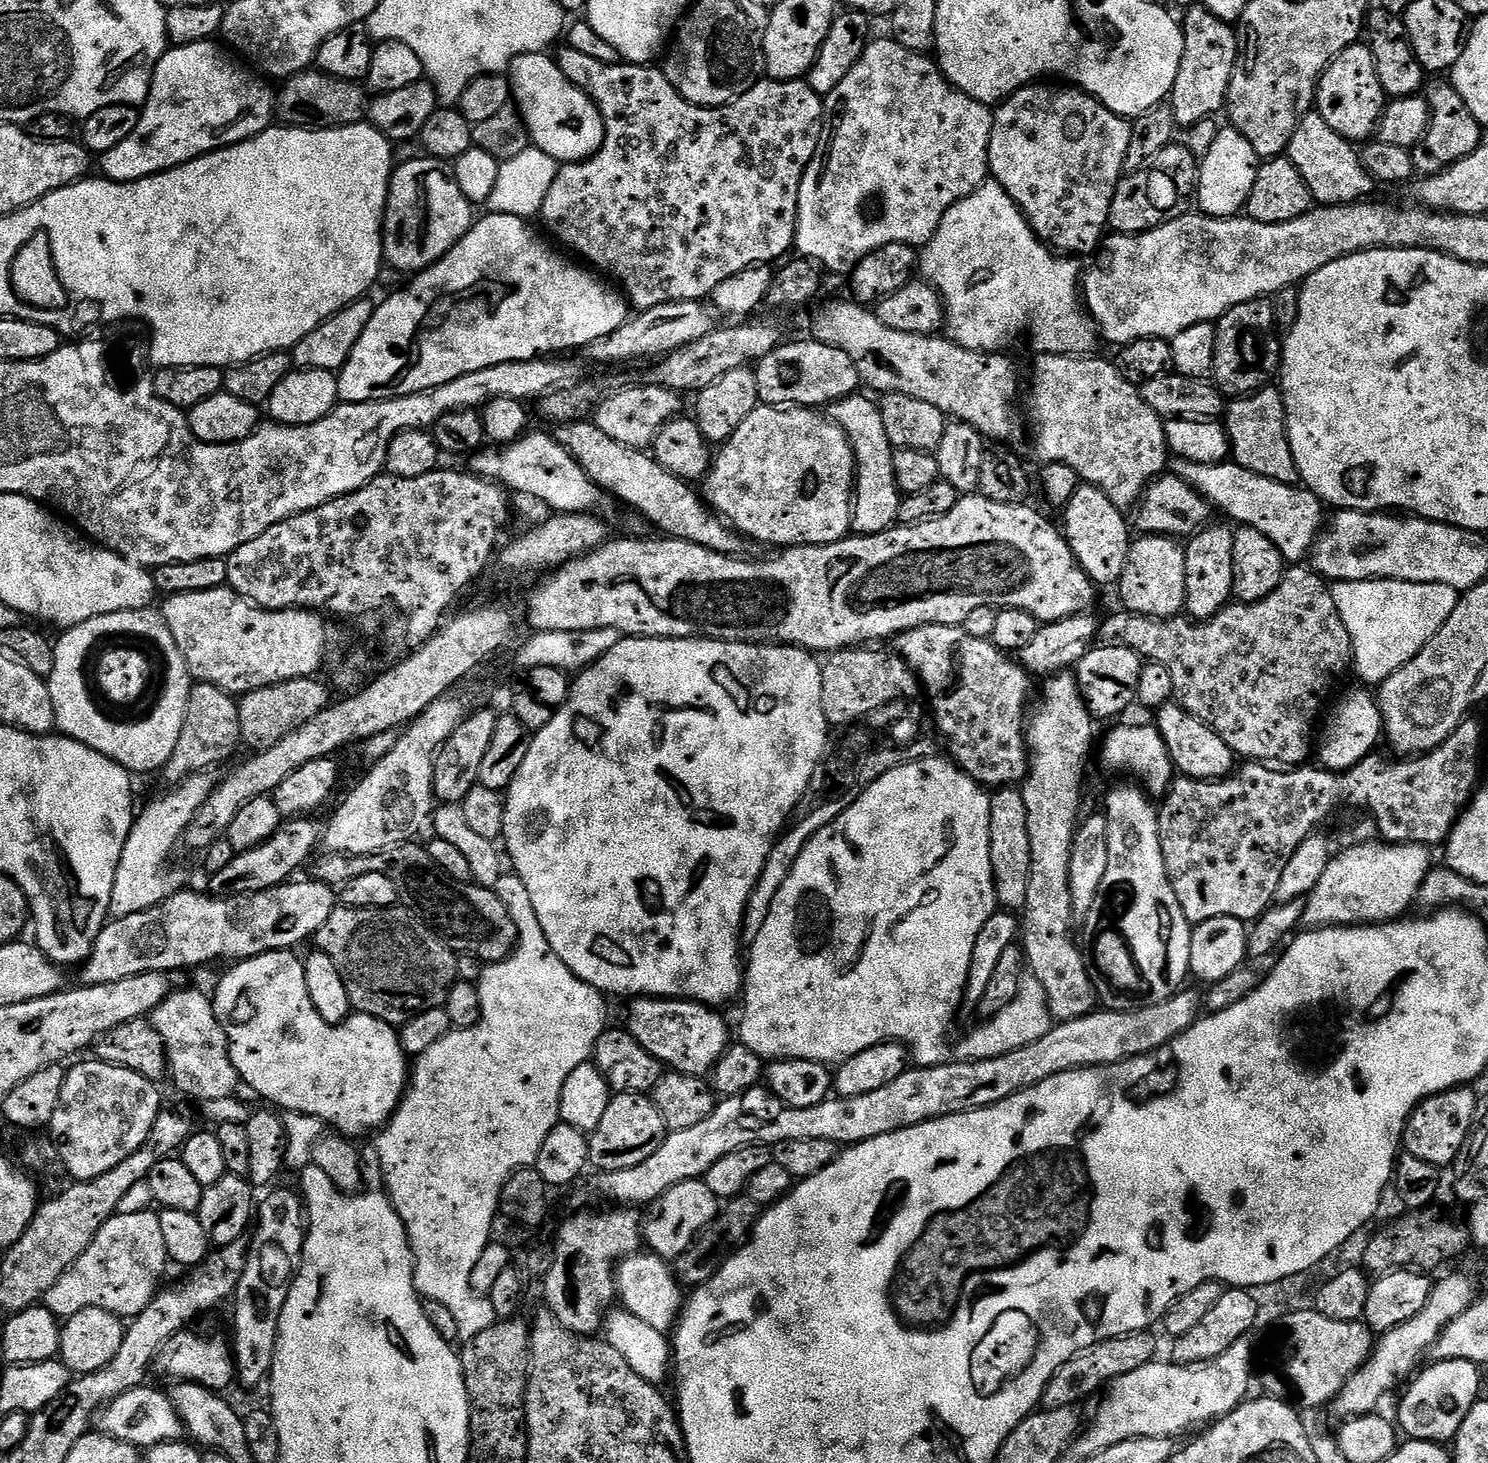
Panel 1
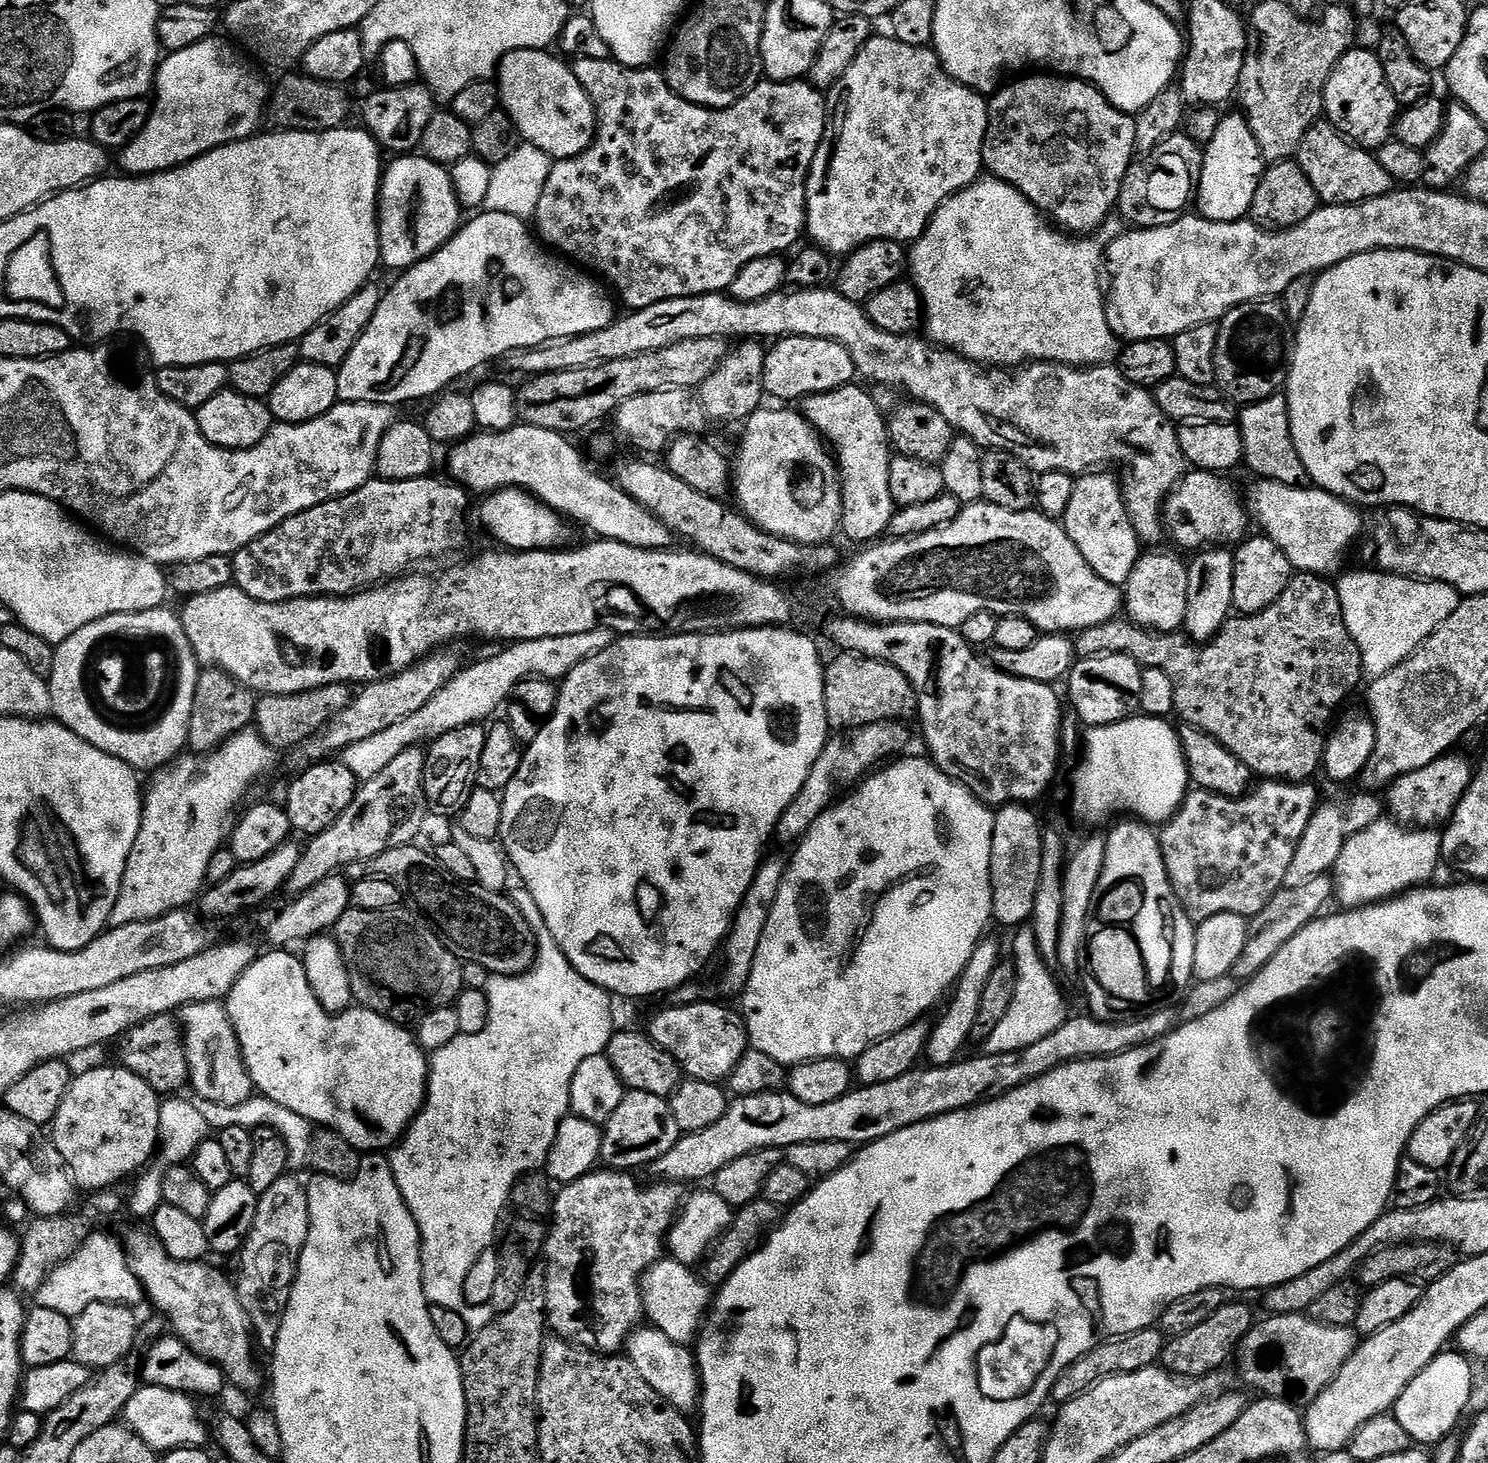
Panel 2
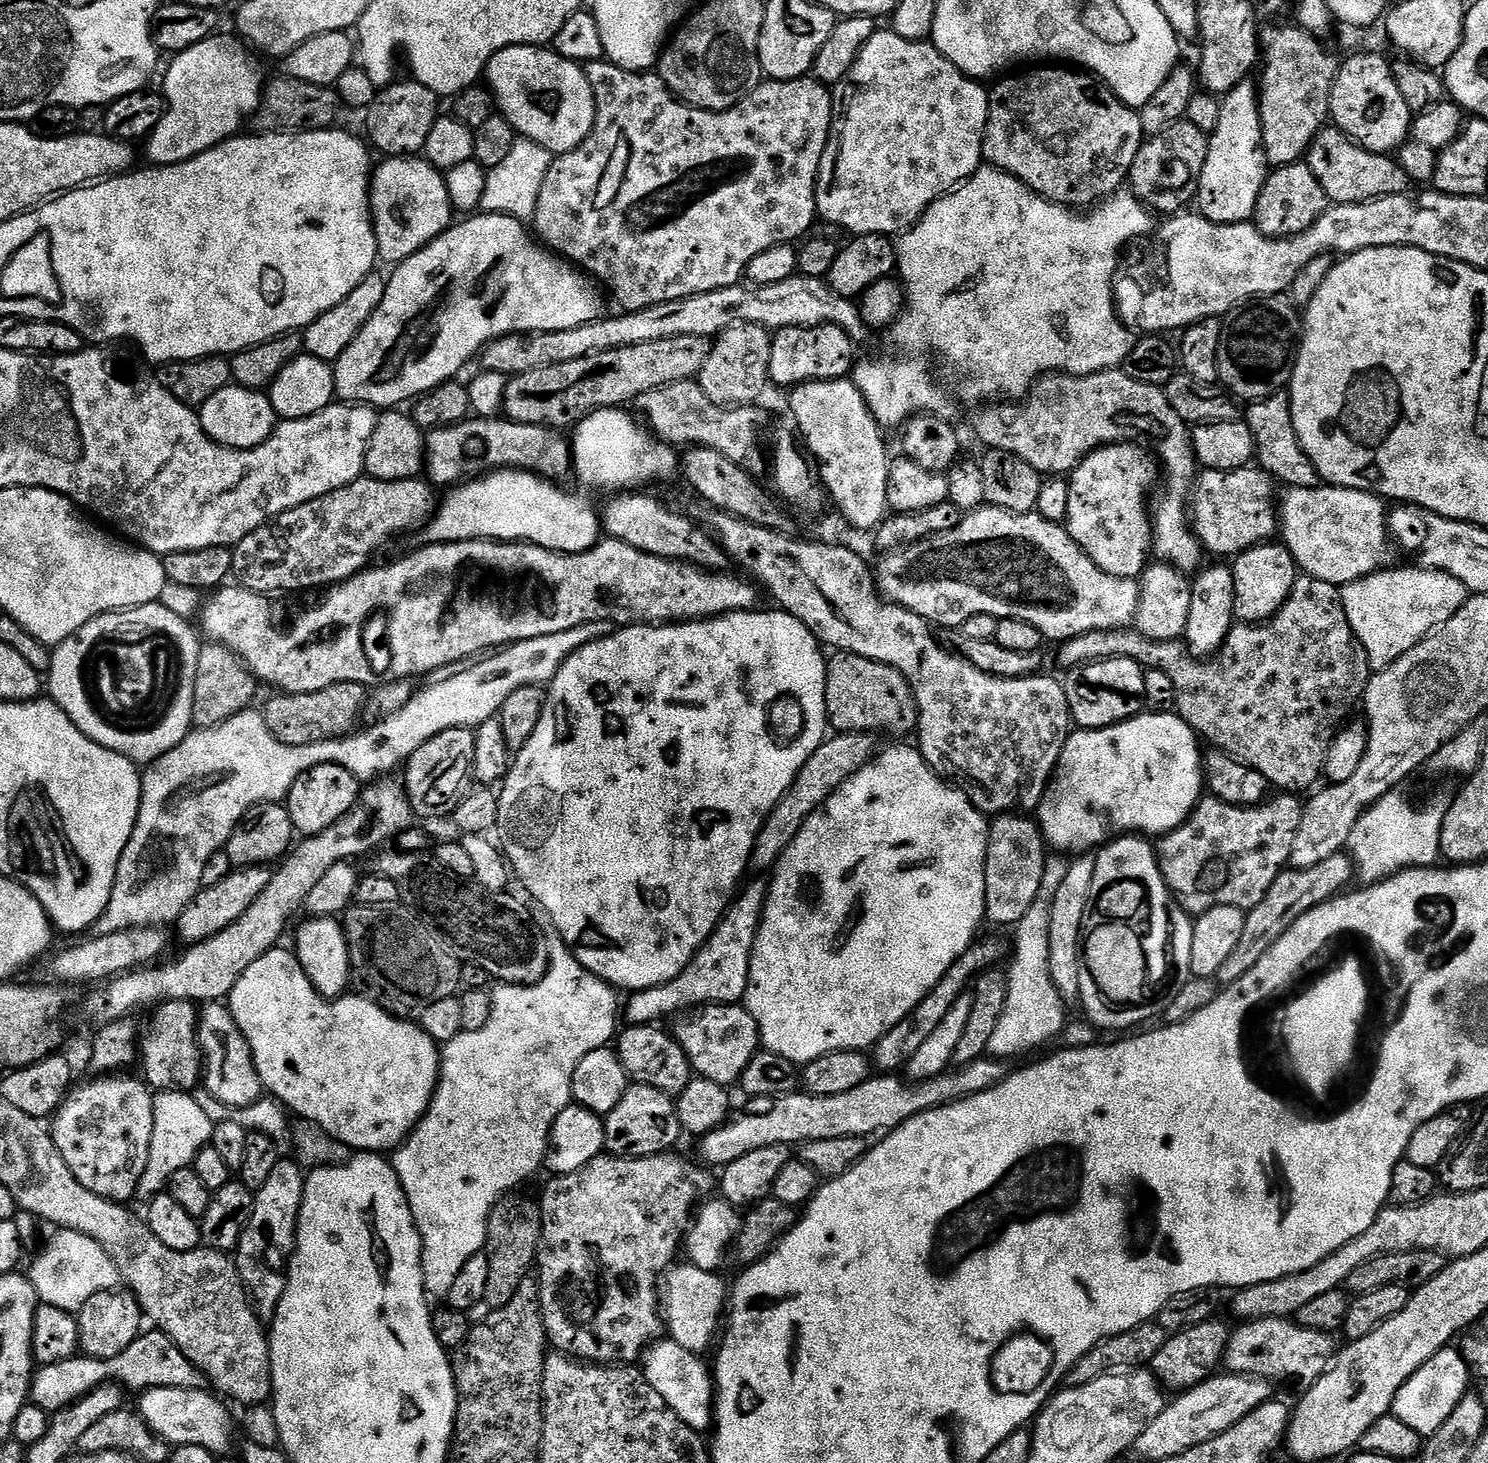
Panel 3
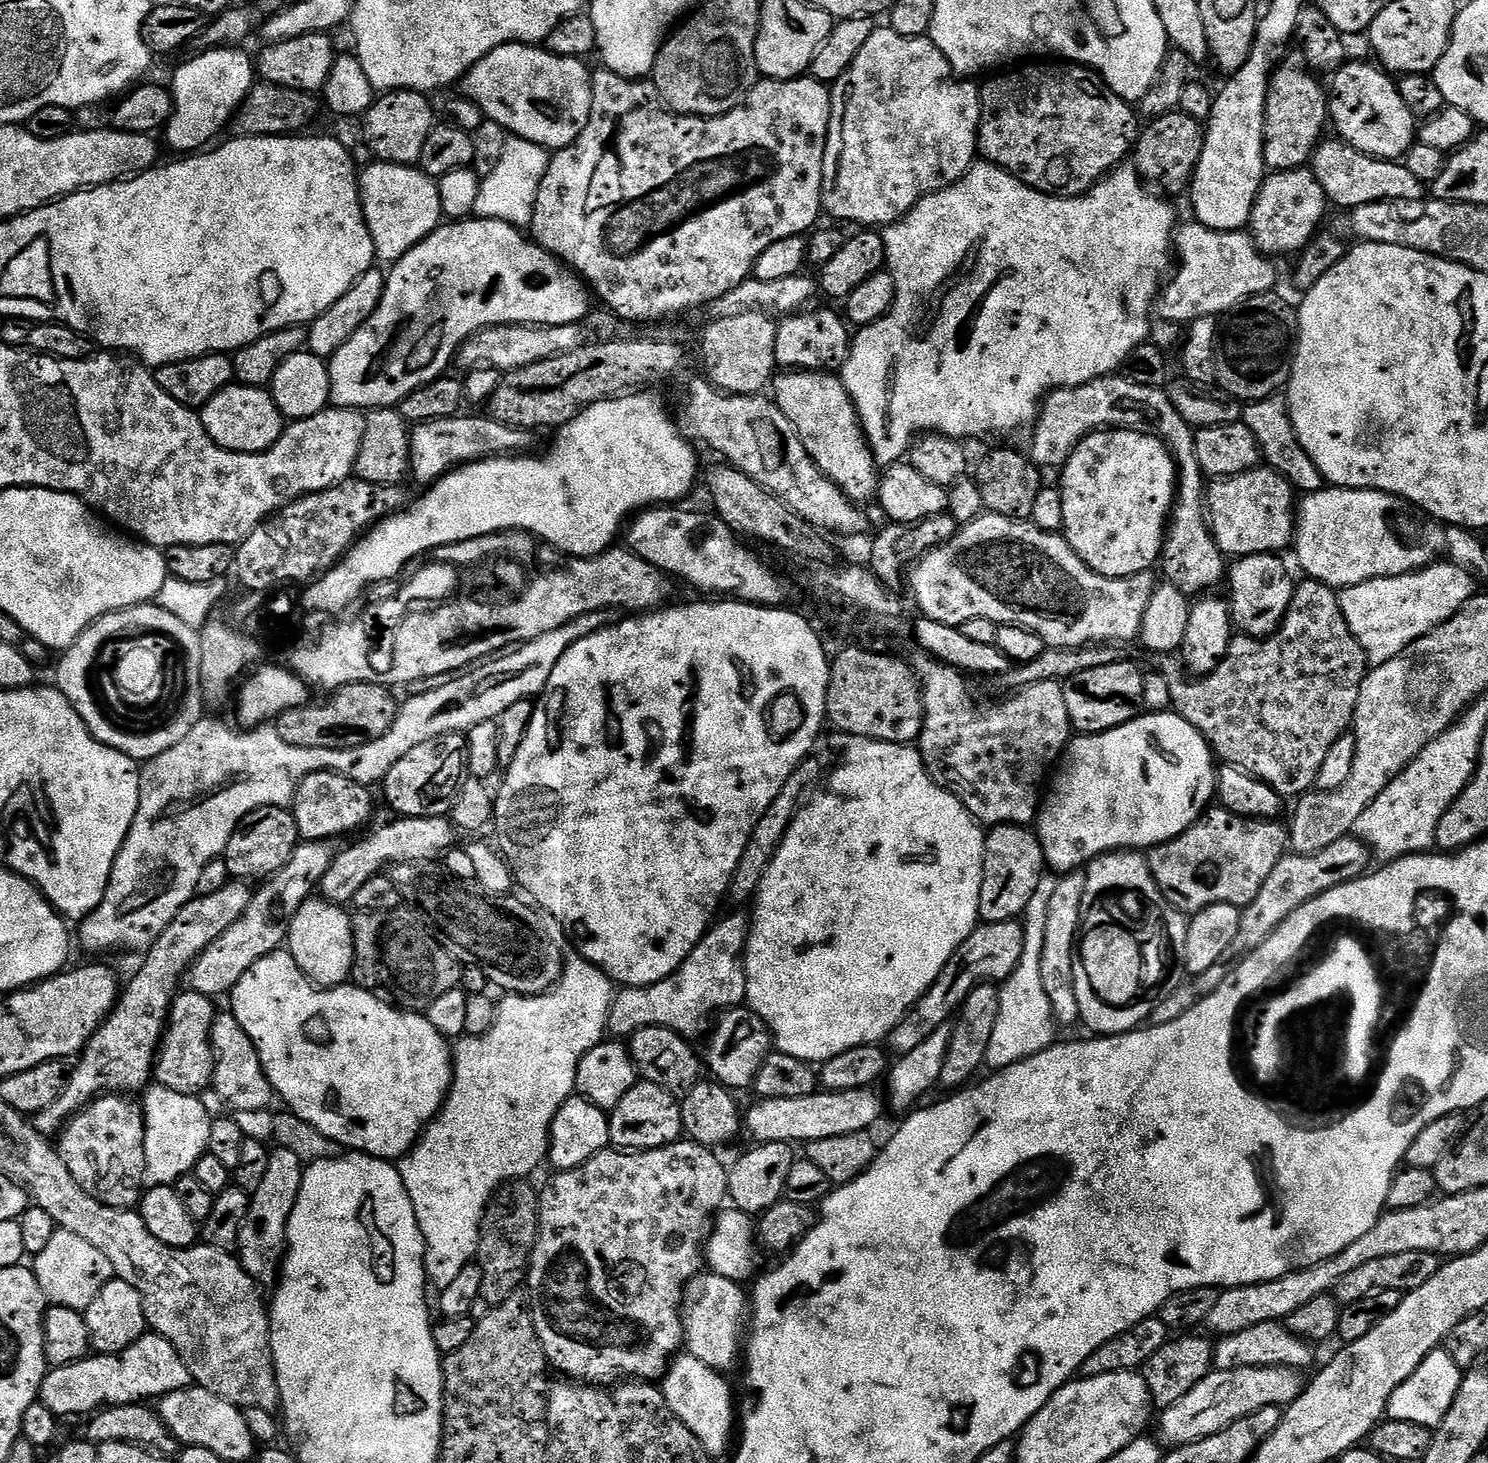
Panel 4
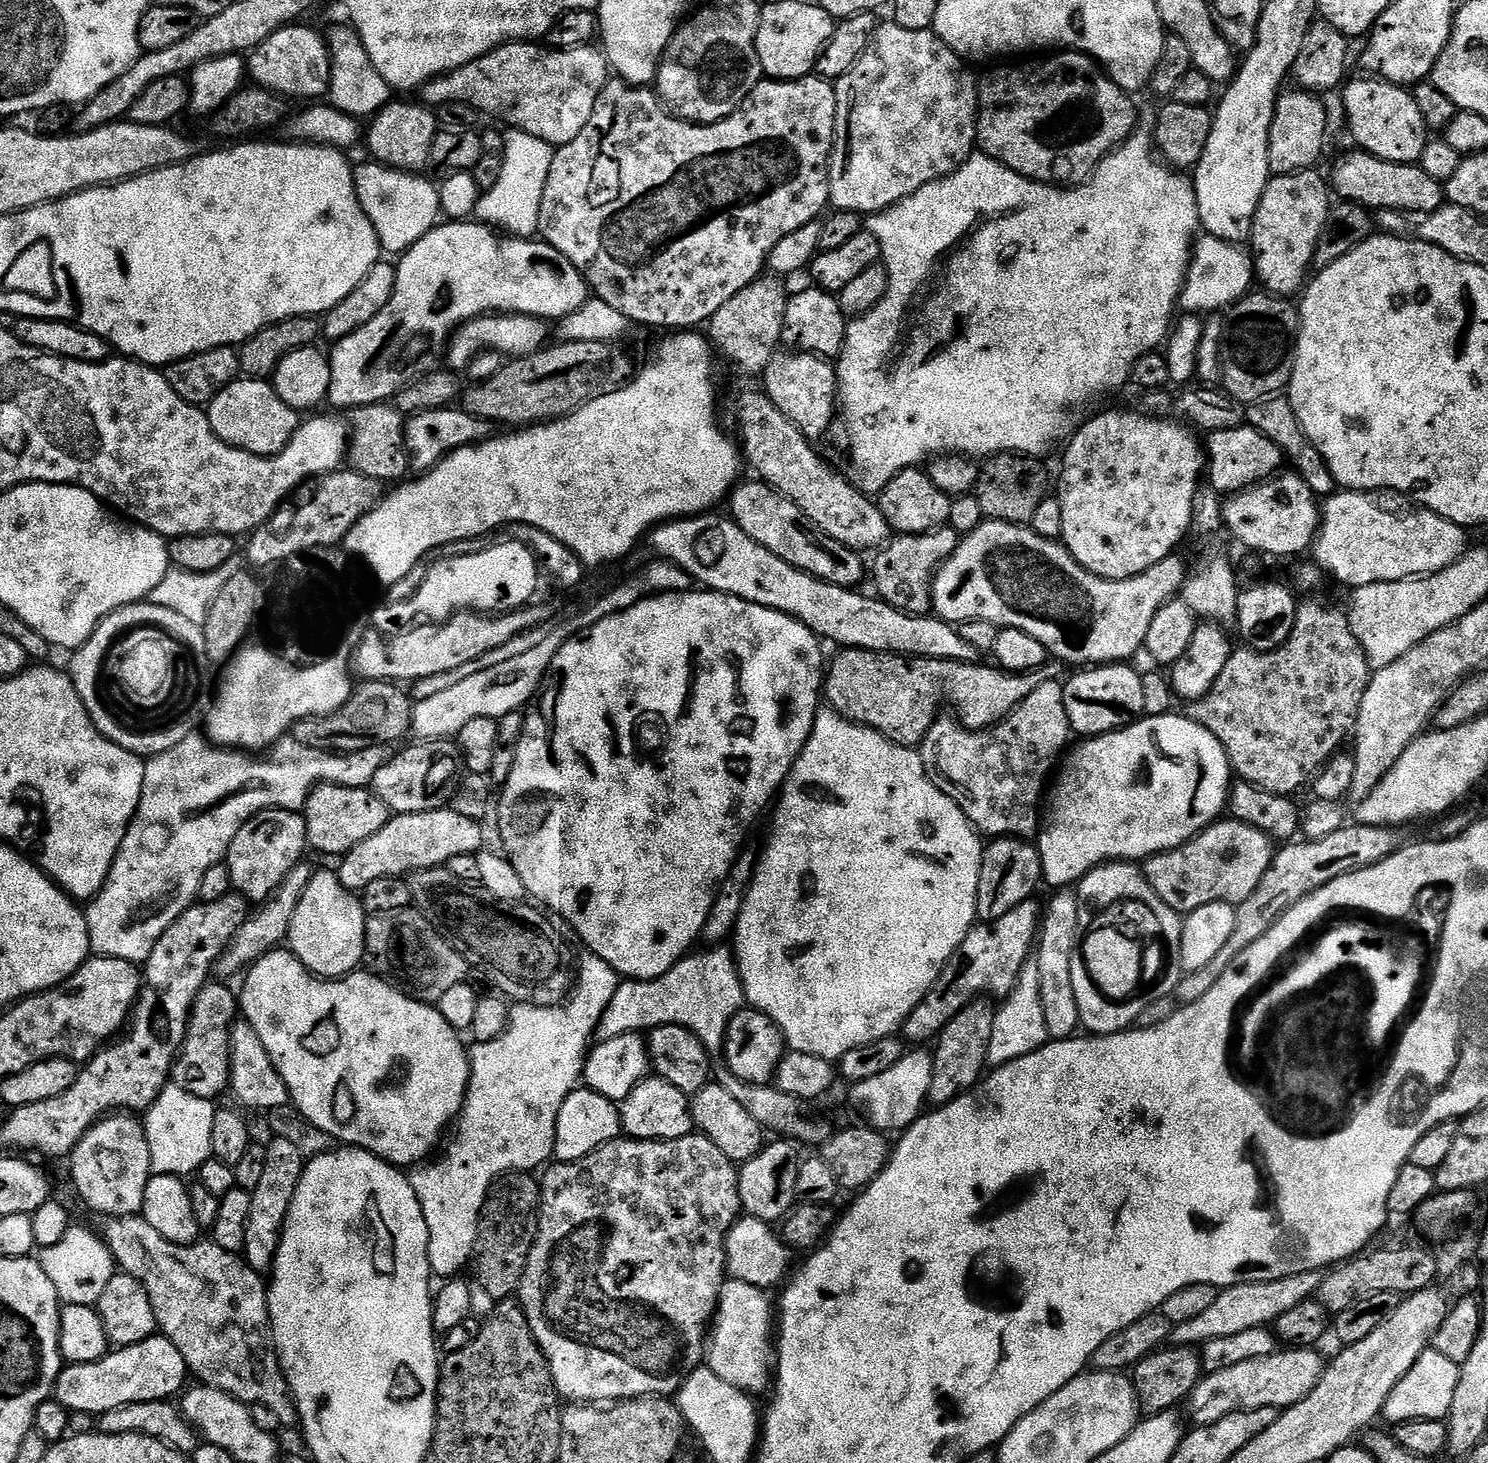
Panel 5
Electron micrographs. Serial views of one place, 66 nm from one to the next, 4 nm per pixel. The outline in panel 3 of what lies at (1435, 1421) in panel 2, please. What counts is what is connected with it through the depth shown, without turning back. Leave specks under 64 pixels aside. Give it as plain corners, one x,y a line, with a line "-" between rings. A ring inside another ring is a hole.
1455,1347
1444,1348
1401,1386
1392,1403
1391,1415
1402,1418
1402,1422
1406,1422
1410,1430
1418,1430
1422,1438
1430,1437
1438,1430
1438,1426
1442,1426
1442,1422
1446,1422
1446,1418
1450,1418
1450,1414
1454,1414
1454,1406
1458,1406
1458,1402
1469,1391
1468,1380
1470,1373
1463,1356

